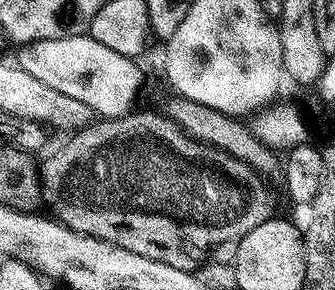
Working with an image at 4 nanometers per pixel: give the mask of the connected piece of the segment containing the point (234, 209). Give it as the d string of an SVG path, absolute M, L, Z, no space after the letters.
M137 109L119 119L102 118L100 121L90 122L88 127L82 127L70 135L73 136L46 163L40 164L41 195L47 207L49 203L50 209L53 210L50 211L52 218L56 219L58 223L62 223L63 226L70 227L72 231L78 231L80 235L90 235L96 239L119 245L123 249L131 249L131 253L151 257L151 261L163 261L174 269L195 273L208 263L233 263L237 258L239 241L243 241L243 237L247 237L247 233L251 233L251 229L274 218L273 195L269 192L268 185L257 176L260 175L258 168L244 163L242 159L237 159L230 151L222 151L220 147L193 138L180 124L169 118L168 114L161 112L160 115L157 111Z

